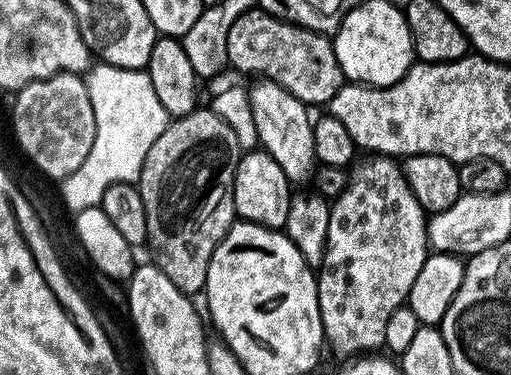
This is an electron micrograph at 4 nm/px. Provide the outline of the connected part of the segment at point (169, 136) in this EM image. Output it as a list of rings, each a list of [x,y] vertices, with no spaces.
[[[197,109],[186,117],[172,119],[168,128],[150,145],[142,173],[138,180],[142,205],[146,205],[147,246],[152,247],[151,258],[157,267],[178,285],[183,295],[196,297],[203,292],[206,285],[206,273],[210,269],[210,257],[214,249],[226,237],[226,233],[237,222],[234,209],[234,173],[240,160],[242,149],[238,137],[234,137],[230,125],[222,121],[211,109]]]

